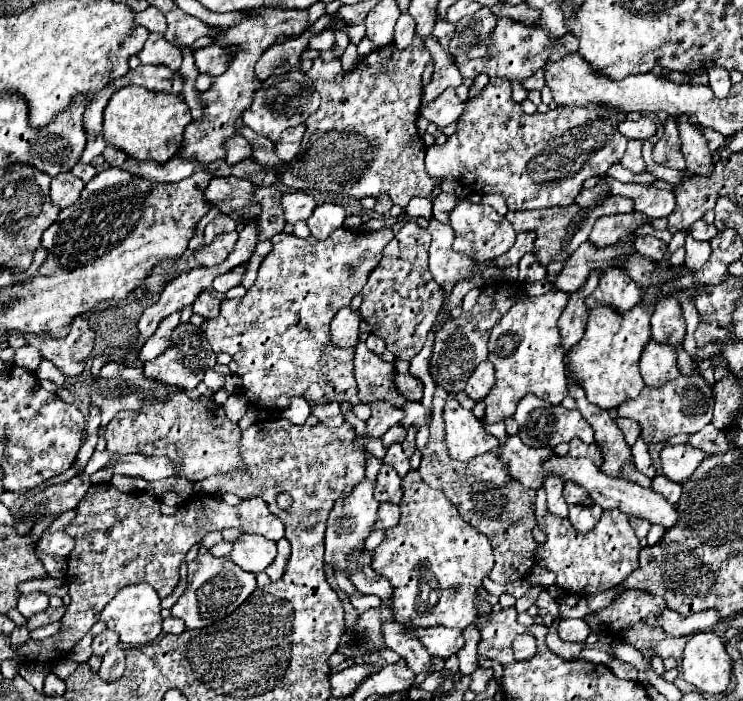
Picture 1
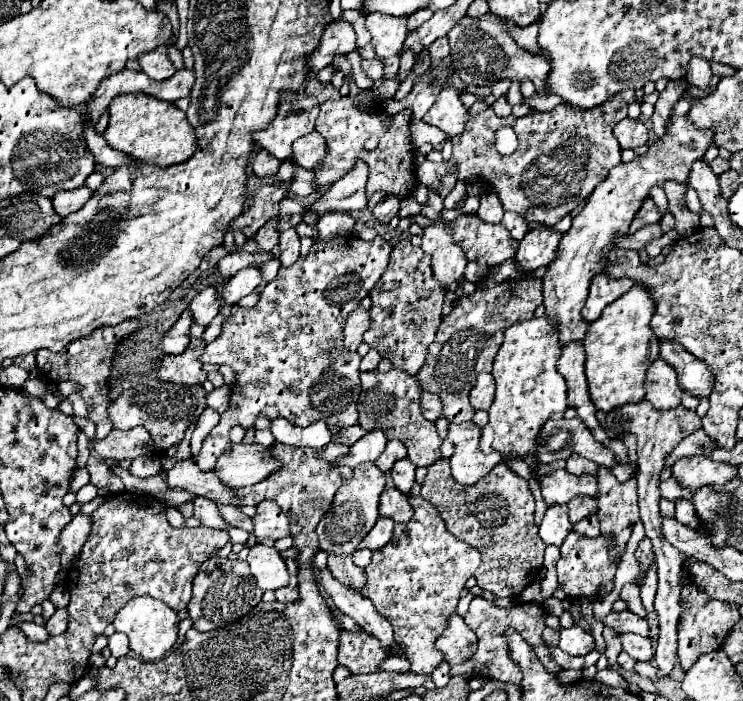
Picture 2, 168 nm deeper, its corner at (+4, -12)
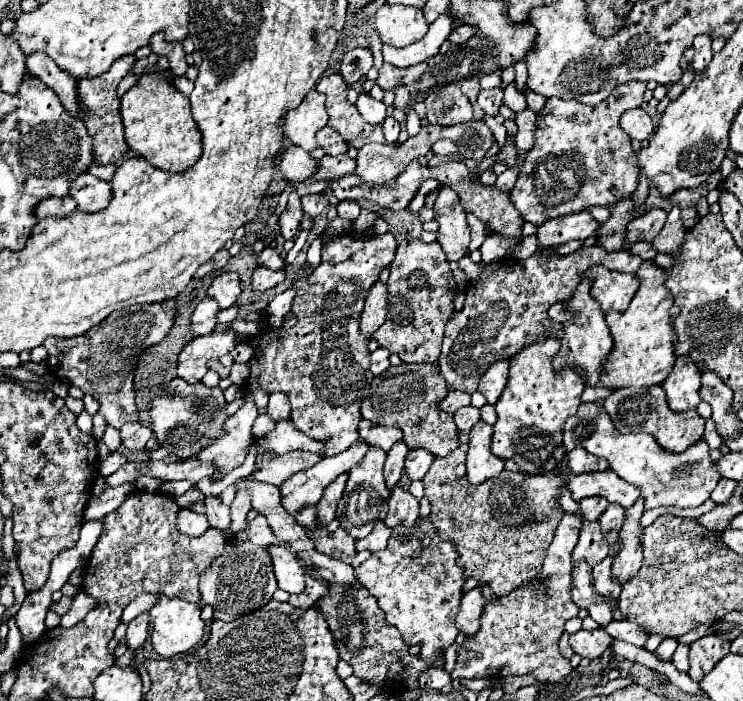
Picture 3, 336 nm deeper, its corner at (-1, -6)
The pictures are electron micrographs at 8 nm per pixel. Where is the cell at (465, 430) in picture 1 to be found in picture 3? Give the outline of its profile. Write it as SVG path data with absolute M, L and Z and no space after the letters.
M480 420L470 430L470 450L466 458L470 484L482 484L504 470L504 460L496 458L490 452L490 440L492 440L492 426Z

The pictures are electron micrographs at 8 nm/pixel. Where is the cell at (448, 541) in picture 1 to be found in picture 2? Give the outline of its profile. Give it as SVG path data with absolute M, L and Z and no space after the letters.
M407 494L407 498L415 514L409 522L395 524L393 540L373 552L373 560L365 568L367 584L363 588L363 596L369 598L373 606L379 610L379 614L383 614L391 622L397 644L401 644L407 652L407 660L411 664L409 672L431 674L433 668L443 660L443 654L435 648L435 640L447 628L447 620L451 618L451 612L457 610L457 602L461 598L461 590L465 582L481 566L481 554L473 546L457 540L451 532L447 532L443 518L439 516L437 508L429 500L411 494Z

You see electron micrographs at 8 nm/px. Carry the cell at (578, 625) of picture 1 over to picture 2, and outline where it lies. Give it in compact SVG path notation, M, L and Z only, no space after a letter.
M571 626L571 628L561 628L559 648L571 656L585 656L589 650L595 648L595 642L593 636L583 628Z

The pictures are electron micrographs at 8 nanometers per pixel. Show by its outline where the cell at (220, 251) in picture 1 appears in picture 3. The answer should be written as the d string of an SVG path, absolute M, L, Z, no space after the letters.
M264 248L264 252L258 258L258 264L266 266L266 268L276 268L276 270L284 270L286 268L284 260L280 258L280 254L274 248Z

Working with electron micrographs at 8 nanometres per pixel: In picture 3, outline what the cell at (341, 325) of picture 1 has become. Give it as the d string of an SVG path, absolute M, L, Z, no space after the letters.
M376 282L372 290L366 296L366 304L360 318L360 332L364 336L372 336L386 320L386 308L388 308L388 288L384 282Z

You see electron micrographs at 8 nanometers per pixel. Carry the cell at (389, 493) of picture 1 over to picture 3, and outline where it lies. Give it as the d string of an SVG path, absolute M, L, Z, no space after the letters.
M396 486L392 490L390 500L388 500L388 516L386 516L384 522L390 528L394 528L394 526L412 528L412 526L416 526L416 520L418 518L420 518L418 500L408 490Z

